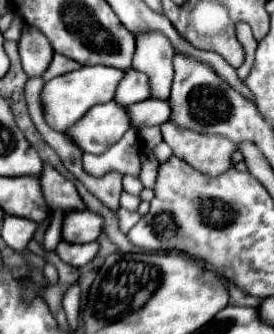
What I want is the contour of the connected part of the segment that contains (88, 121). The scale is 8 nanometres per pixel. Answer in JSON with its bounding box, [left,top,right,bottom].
[65,100,129,152]

